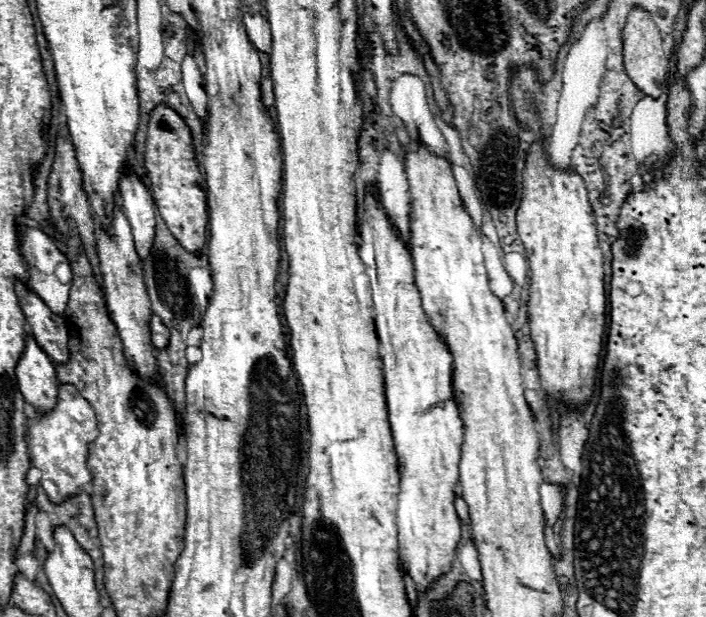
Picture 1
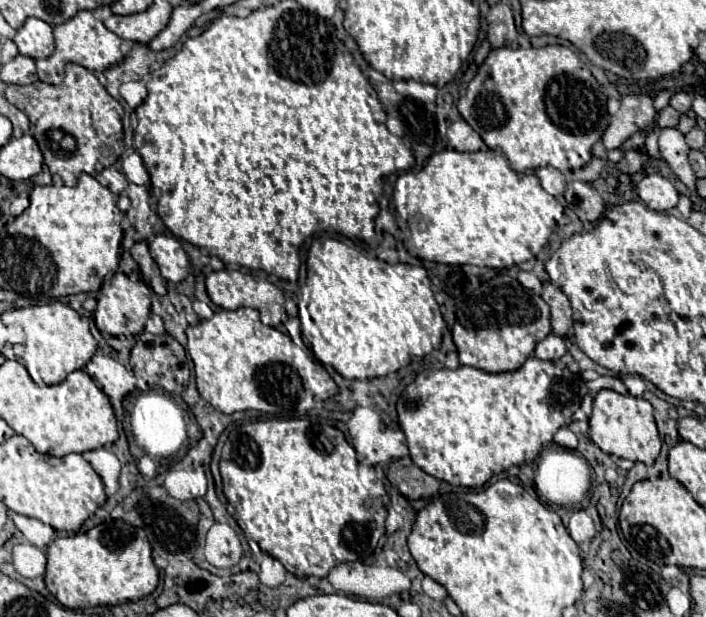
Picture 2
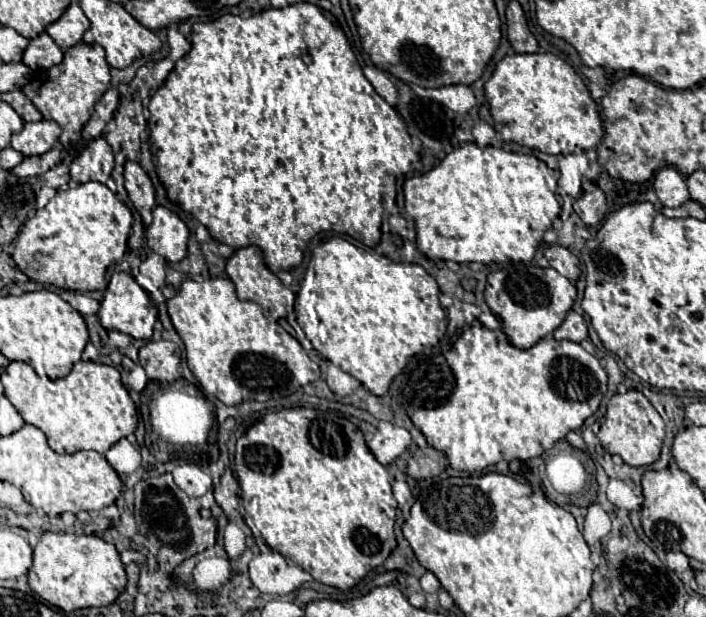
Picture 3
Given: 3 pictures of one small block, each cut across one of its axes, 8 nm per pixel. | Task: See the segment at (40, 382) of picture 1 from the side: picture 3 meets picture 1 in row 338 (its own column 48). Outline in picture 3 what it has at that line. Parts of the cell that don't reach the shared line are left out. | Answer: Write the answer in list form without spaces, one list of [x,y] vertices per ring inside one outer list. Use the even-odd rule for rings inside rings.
[[[74,2],[56,22],[52,22],[46,28],[46,32],[62,50],[68,50],[70,46],[76,46],[78,42],[82,42],[82,36],[88,30],[88,26],[90,26],[88,18],[84,16],[82,8]]]

